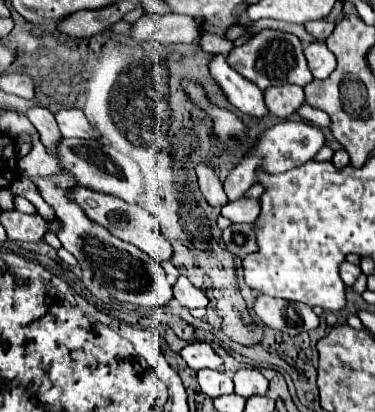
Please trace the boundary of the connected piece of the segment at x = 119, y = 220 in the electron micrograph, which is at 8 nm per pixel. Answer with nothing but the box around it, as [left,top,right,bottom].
[68,186,172,262]

